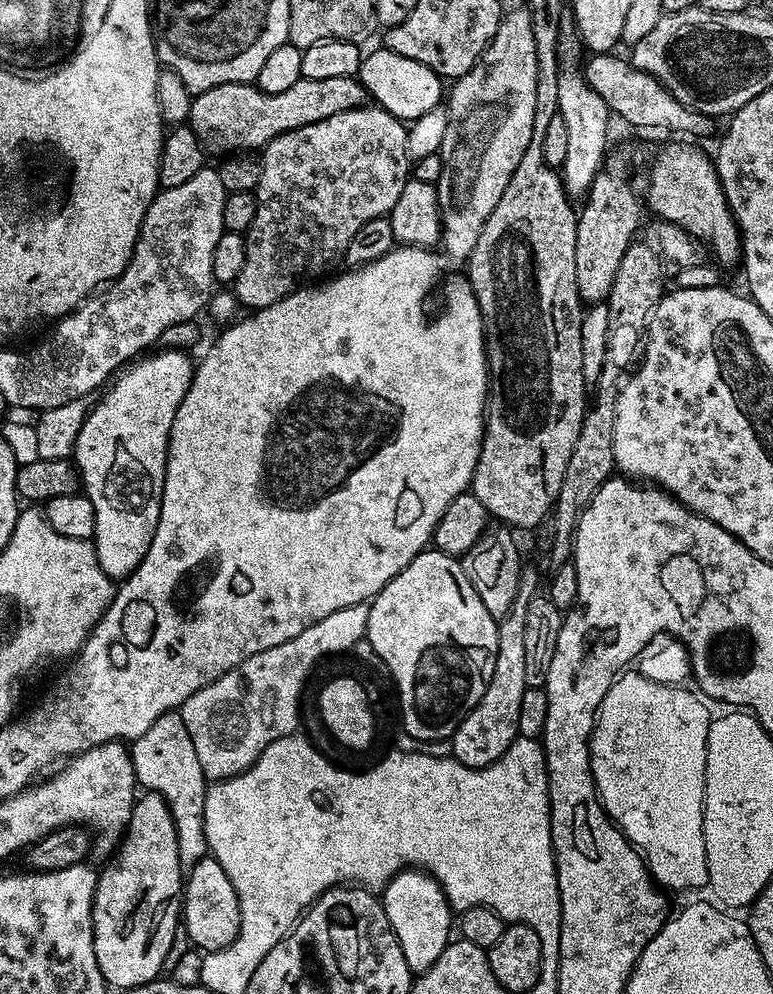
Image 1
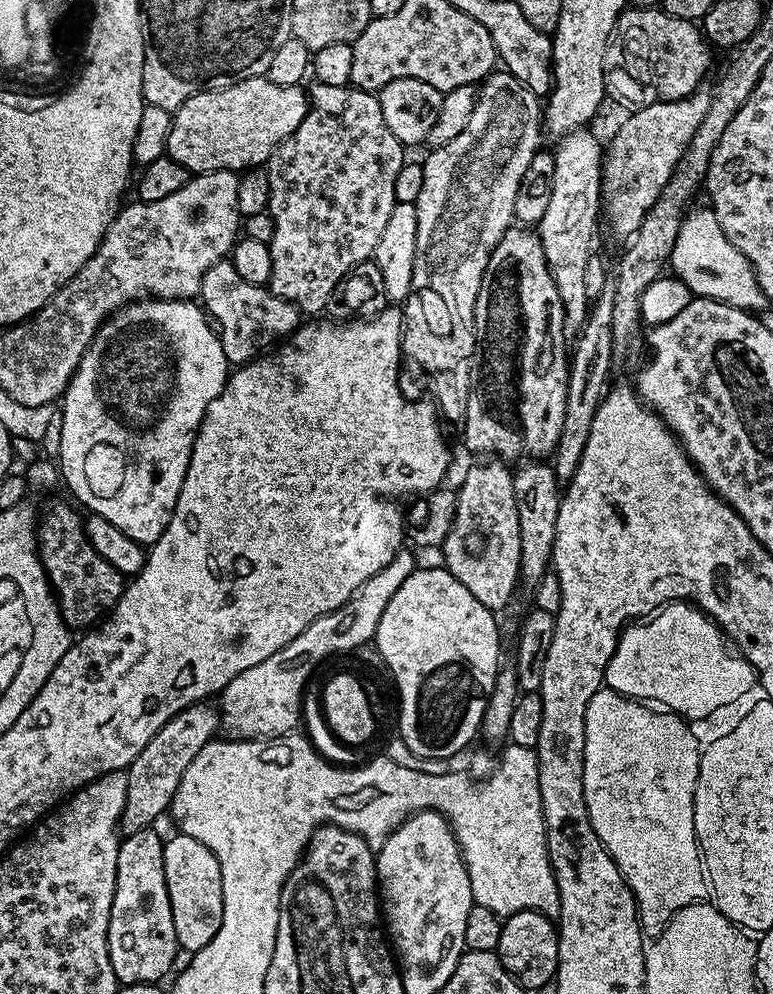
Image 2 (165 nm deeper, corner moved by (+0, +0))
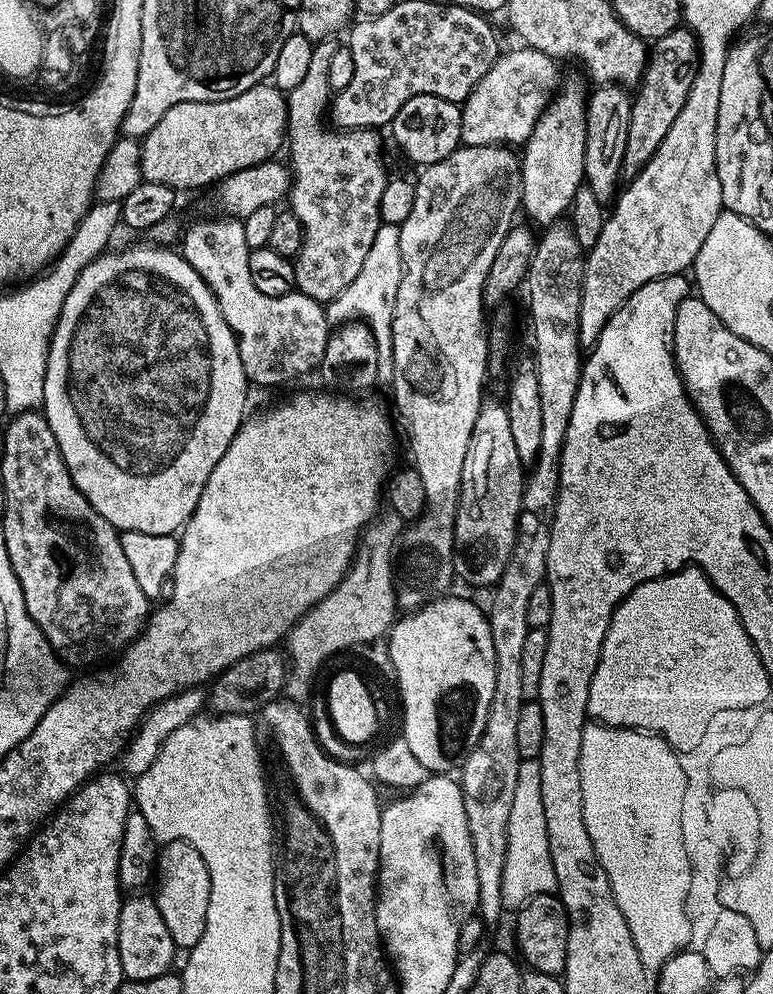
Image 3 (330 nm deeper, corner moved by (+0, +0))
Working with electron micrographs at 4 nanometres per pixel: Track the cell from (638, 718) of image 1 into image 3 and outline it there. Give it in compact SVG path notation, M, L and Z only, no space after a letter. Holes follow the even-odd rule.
M588 722L582 730L580 777L582 778L582 814L586 822L586 834L590 834L590 842L594 846L602 870L606 870L612 893L618 902L618 910L622 910L622 918L626 918L626 926L630 926L630 938L634 938L634 950L638 950L638 962L642 962L645 972L659 973L672 956L692 944L692 924L688 921L684 906L688 900L688 890L692 886L692 880L694 881L694 873L682 838L682 798L686 794L686 774L682 770L680 759L676 756L676 751L654 732L635 728L609 728L607 724Z

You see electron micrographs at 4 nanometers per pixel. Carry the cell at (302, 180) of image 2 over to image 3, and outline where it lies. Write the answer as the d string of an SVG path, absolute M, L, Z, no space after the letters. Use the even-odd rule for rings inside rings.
M336 38L327 40L317 40L313 43L312 53L310 54L310 67L302 82L298 82L298 86L294 86L294 90L290 90L286 94L288 101L288 127L286 129L286 152L288 148L288 156L291 171L291 191L288 192L286 200L290 205L290 210L298 218L298 222L302 222L302 246L298 250L298 254L294 258L296 266L296 288L302 294L306 294L314 302L327 302L338 298L338 294L342 294L342 290L346 290L346 286L350 286L350 282L354 282L354 278L358 278L358 270L362 270L362 262L366 262L366 254L370 254L370 246L374 246L374 234L378 234L380 225L380 203L382 202L382 190L386 190L390 173L384 169L384 144L380 141L381 133L371 128L349 128L347 130L331 130L332 132L324 132L324 120L326 124L326 113L330 108L330 97L333 95L330 86L330 78L328 71L330 70L330 61L334 59L334 54L338 54L338 50L342 46L341 41Z

